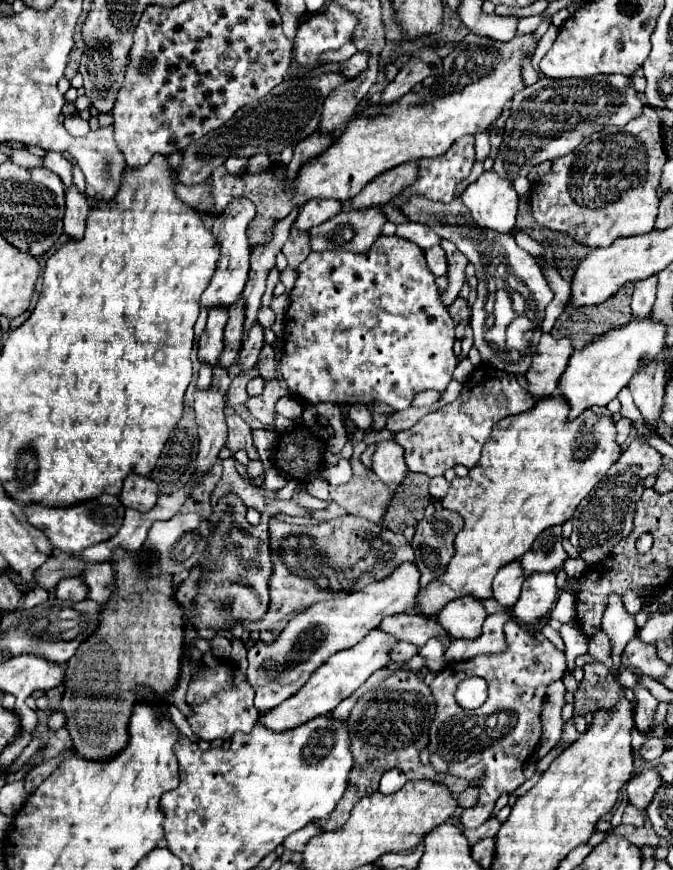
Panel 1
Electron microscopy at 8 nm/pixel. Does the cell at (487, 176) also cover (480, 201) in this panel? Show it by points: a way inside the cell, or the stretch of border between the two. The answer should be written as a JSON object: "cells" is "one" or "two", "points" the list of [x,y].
{"cells":"one","points":[[489,189]]}

